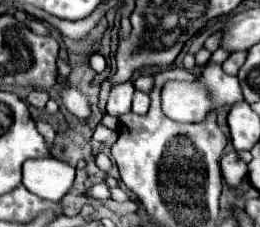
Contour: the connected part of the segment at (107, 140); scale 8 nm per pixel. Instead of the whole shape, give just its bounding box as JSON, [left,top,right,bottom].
[92,122,118,146]

